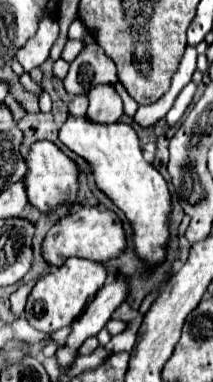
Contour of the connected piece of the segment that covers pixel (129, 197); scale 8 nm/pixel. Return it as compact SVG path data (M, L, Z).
M70 116L60 128L60 140L78 156L86 158L92 166L98 188L114 200L114 204L126 214L134 228L134 248L140 258L148 262L162 262L168 240L168 216L170 216L170 192L162 174L144 160L140 138L132 124L112 122L98 124L88 116Z

